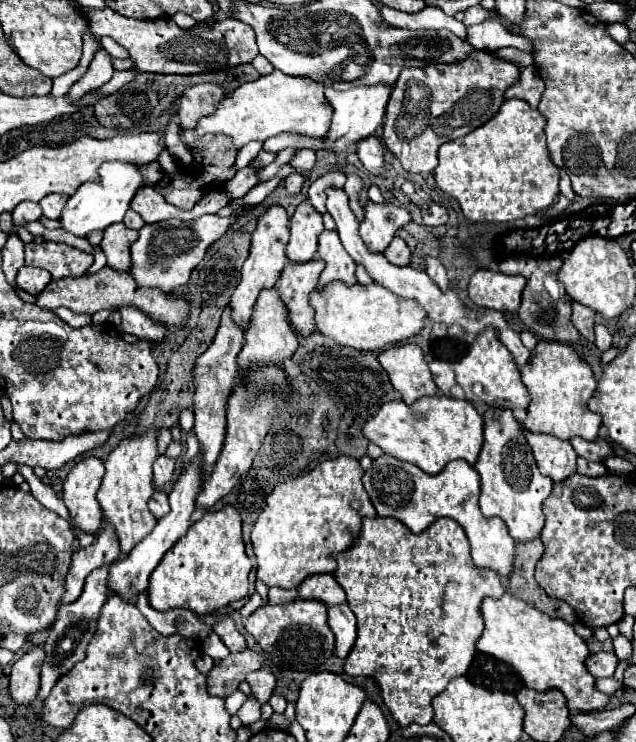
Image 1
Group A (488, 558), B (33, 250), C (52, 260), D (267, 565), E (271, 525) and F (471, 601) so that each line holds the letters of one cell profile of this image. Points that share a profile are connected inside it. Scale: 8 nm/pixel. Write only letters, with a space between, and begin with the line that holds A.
A
B C
D E
F

